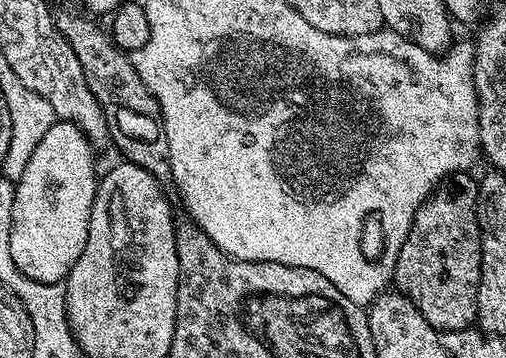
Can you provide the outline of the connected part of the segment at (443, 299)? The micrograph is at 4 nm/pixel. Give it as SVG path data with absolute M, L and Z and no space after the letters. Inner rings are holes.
M466 172L451 174L442 179L434 187L429 198L422 203L421 208L416 211L414 217L409 219L408 226L410 231L406 234L406 239L402 242L402 247L397 247L394 265L392 267L392 282L396 287L397 293L403 294L411 304L432 324L432 328L437 330L468 330L475 325L478 316L478 285L480 284L480 228L478 227L478 205L476 196L478 195L478 183L471 175Z

